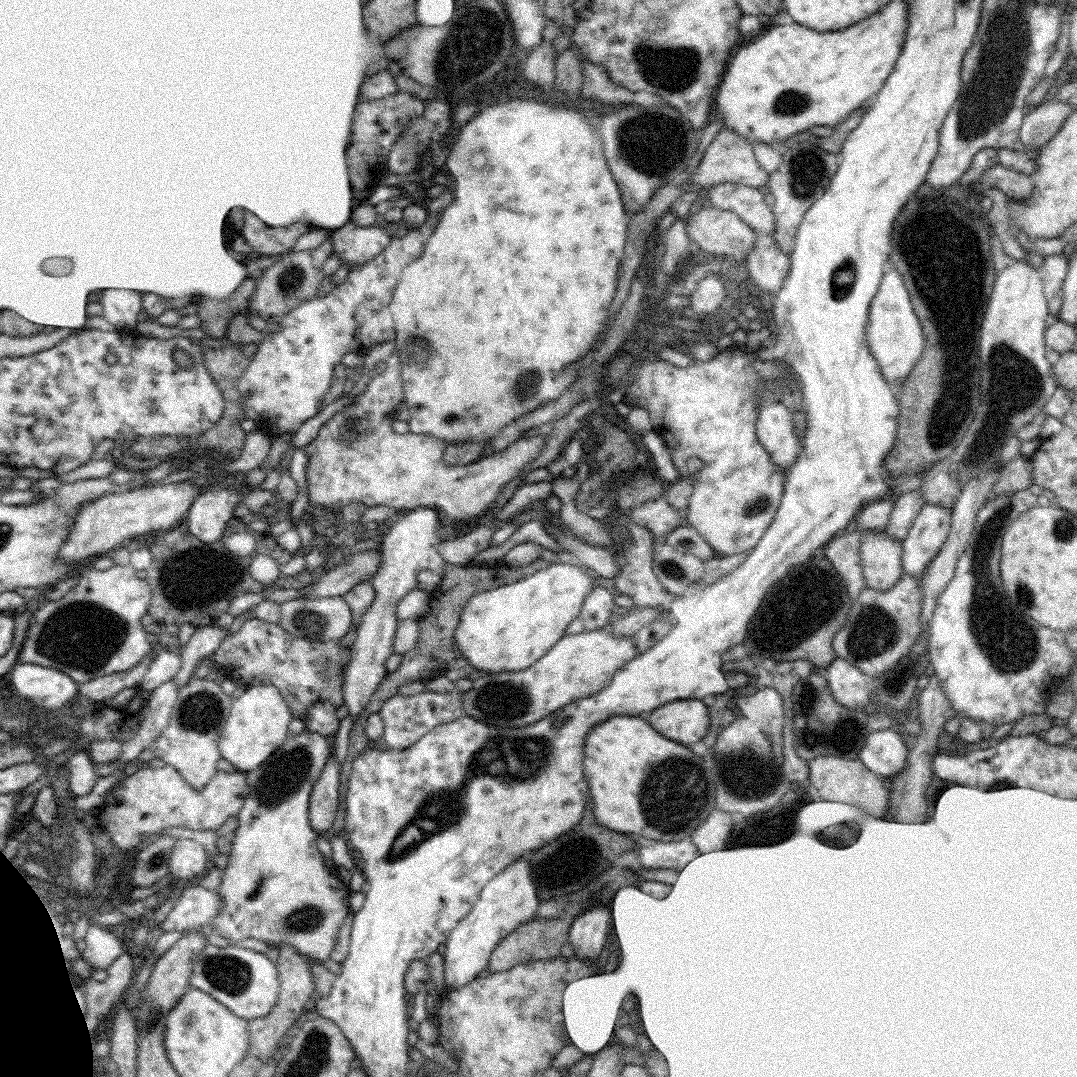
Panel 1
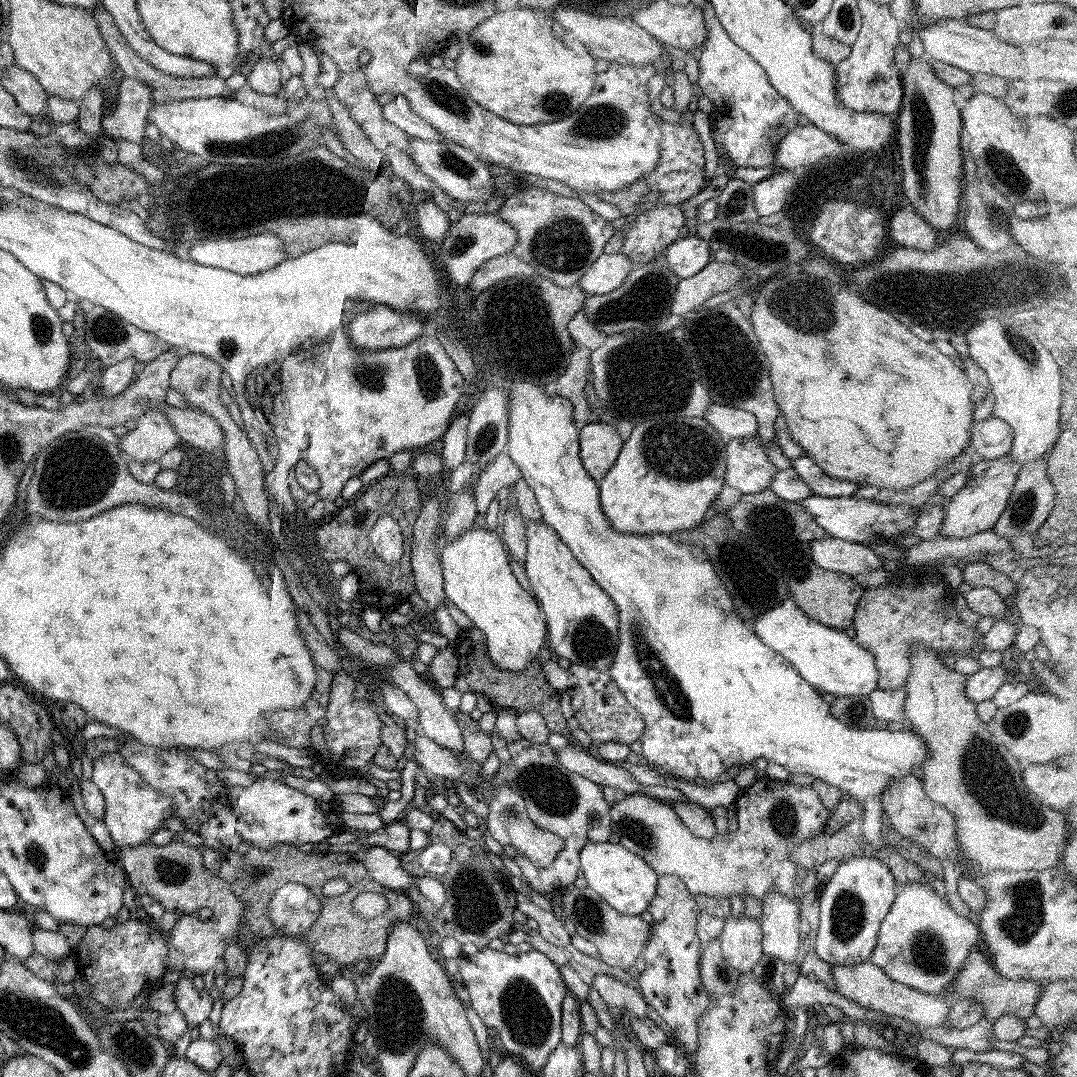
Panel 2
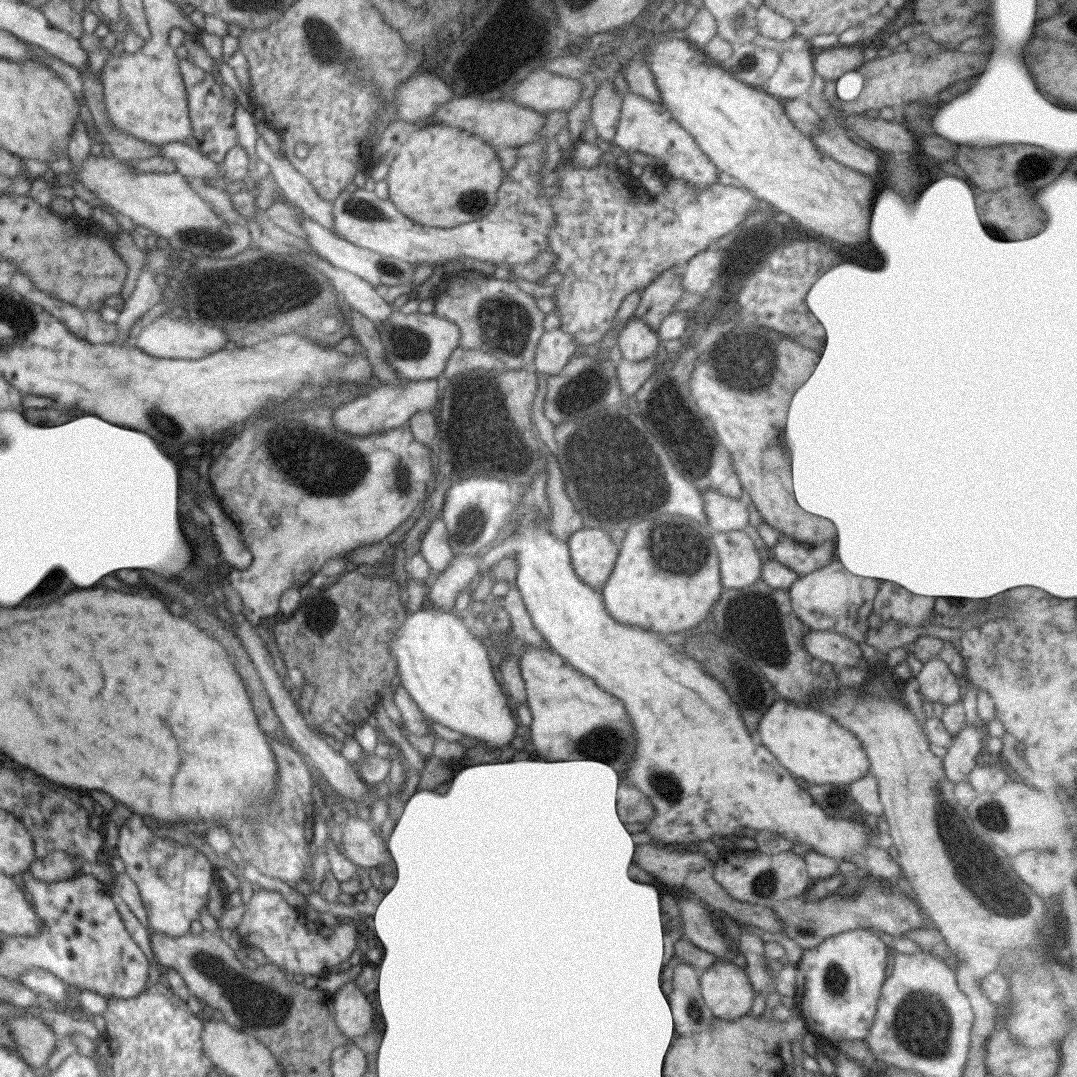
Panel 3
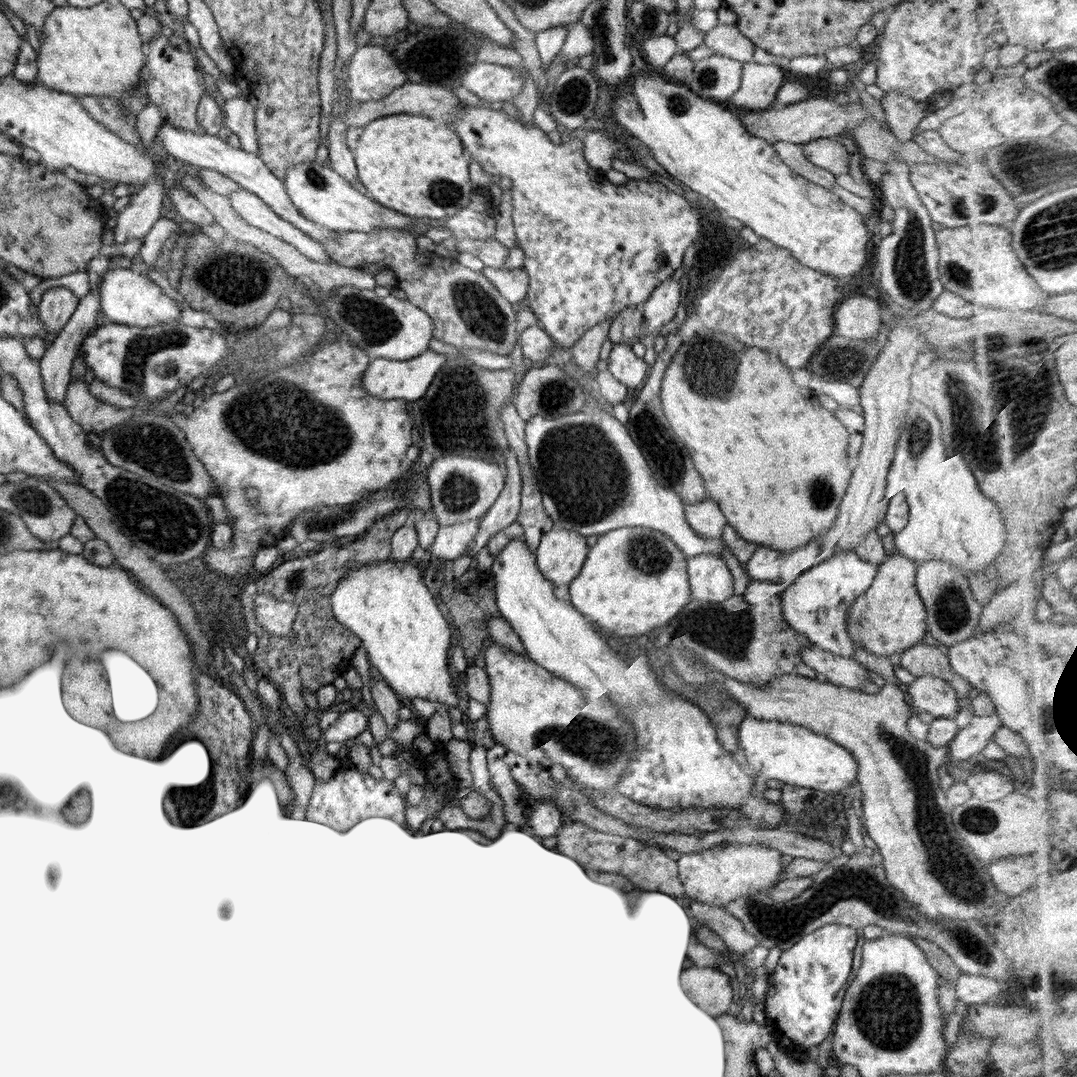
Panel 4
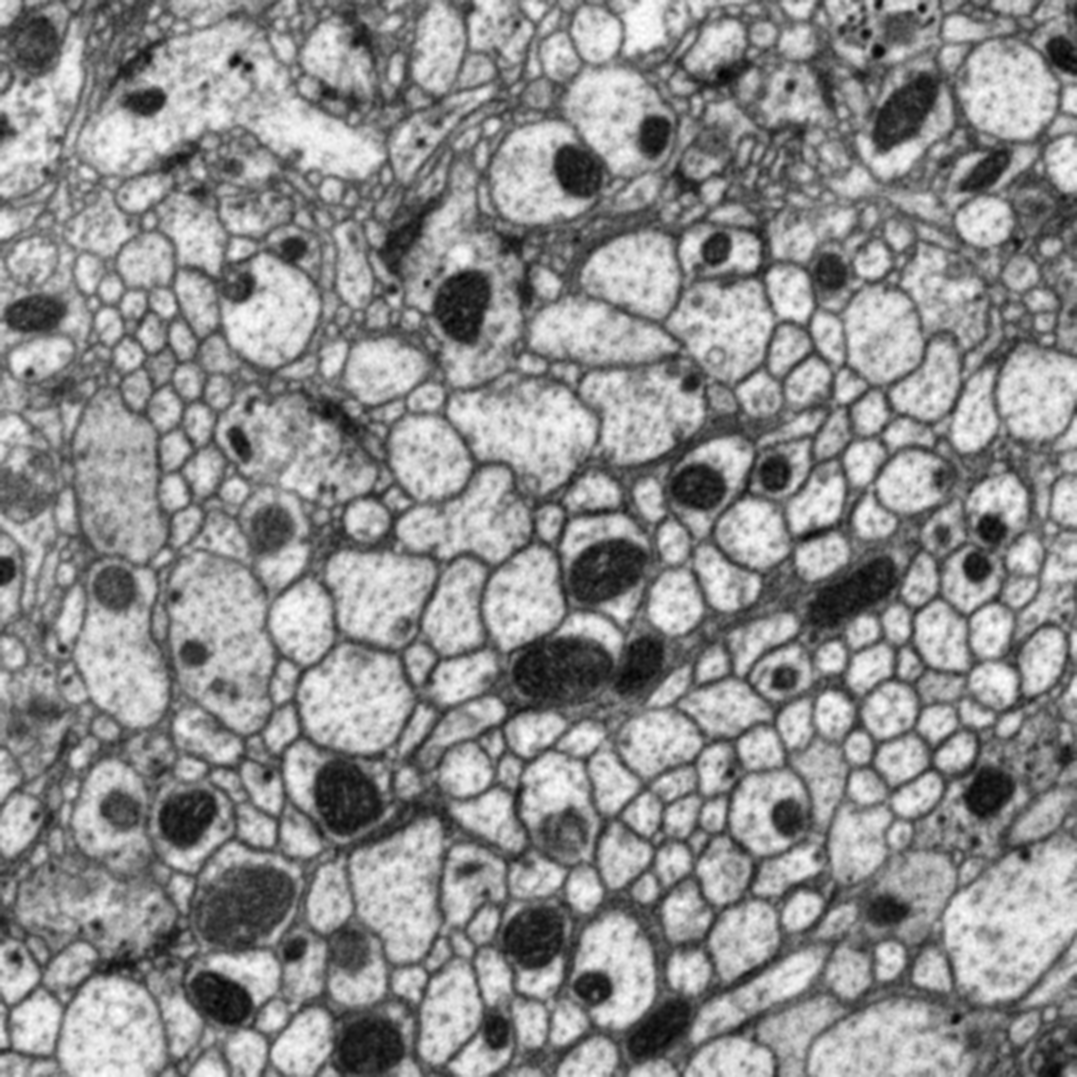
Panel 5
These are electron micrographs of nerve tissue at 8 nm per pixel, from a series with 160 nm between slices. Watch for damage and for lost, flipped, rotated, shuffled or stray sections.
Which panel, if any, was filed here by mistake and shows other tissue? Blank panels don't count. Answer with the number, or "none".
5

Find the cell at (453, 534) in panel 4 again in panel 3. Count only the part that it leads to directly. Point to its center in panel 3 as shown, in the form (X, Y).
(450, 583)

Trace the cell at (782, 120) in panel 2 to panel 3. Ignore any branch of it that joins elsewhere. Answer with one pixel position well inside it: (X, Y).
(643, 127)

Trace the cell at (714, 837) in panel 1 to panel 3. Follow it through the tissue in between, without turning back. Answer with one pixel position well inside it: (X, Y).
(722, 514)

